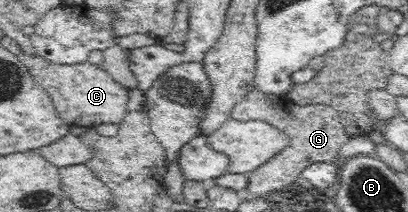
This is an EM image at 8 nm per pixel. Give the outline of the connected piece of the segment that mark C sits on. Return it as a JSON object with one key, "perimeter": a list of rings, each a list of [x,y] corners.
{"perimeter":[[[34,55],[28,61],[30,76],[53,100],[62,121],[69,125],[92,127],[99,124],[119,124],[127,114],[128,89],[122,87],[100,65],[88,62],[56,64]]]}

